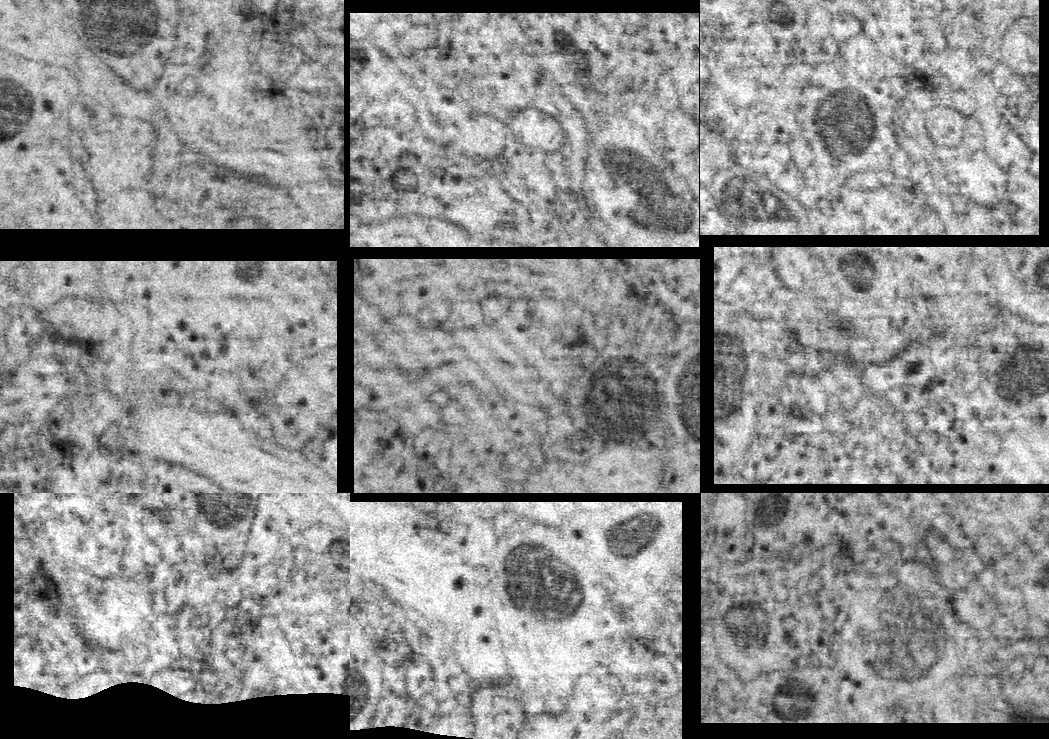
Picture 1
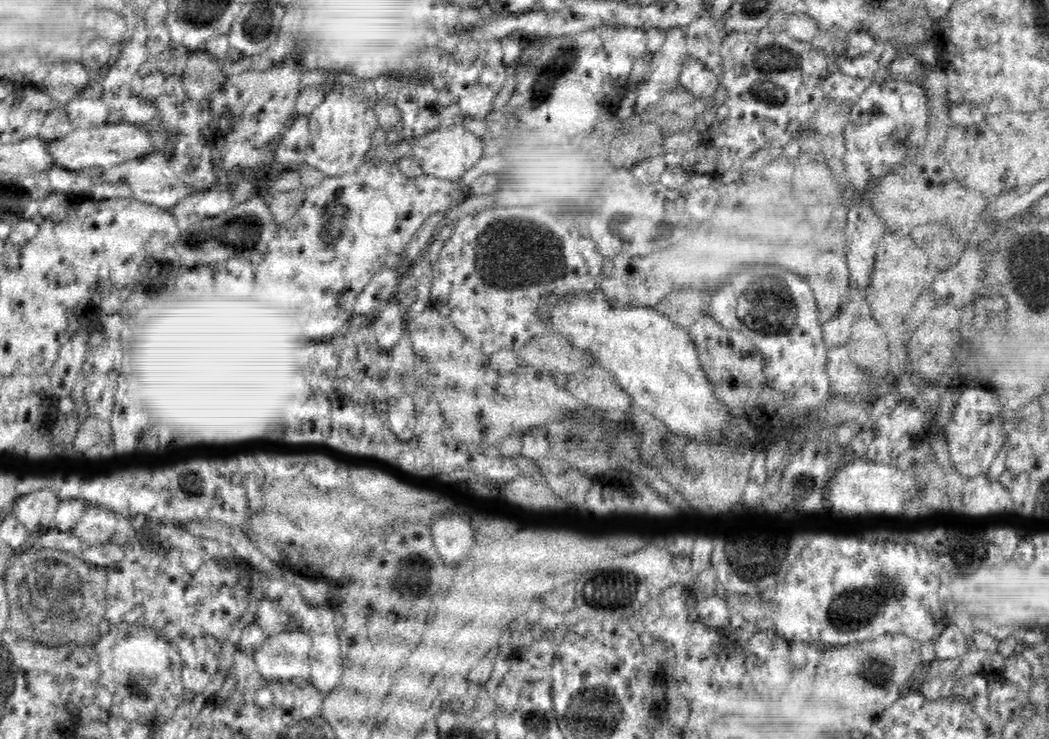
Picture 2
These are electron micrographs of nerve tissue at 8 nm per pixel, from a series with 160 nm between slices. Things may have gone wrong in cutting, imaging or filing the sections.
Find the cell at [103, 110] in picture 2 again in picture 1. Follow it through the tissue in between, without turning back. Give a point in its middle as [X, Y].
[945, 127]

